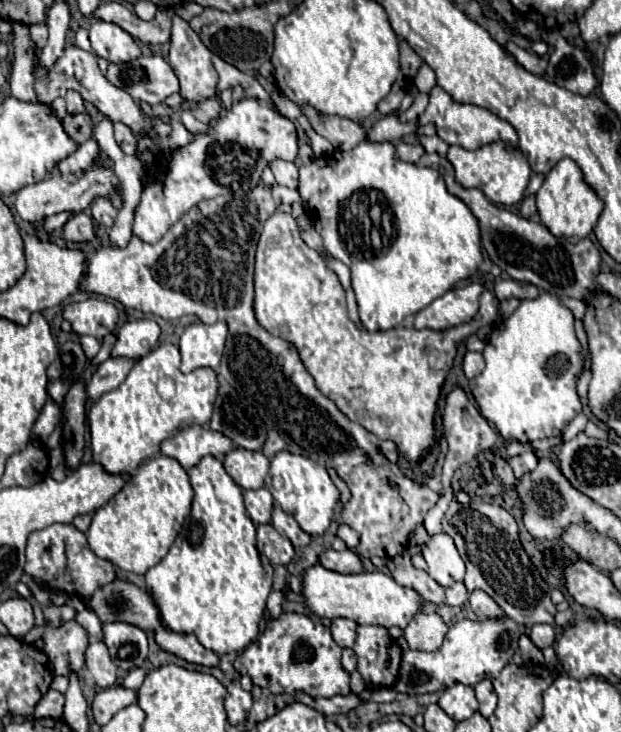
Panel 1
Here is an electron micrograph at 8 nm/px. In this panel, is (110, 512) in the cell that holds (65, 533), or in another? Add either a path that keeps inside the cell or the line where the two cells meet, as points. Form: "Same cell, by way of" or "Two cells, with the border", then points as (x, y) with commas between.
Two cells, with the border (85, 533), (88, 546), (92, 549), (92, 552), (104, 560), (109, 560), (118, 569)

